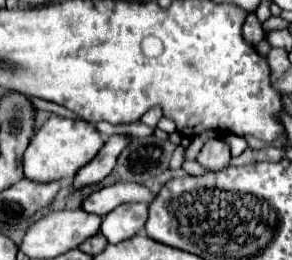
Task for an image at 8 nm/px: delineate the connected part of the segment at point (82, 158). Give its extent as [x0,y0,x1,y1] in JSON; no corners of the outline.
[24,115,104,181]

